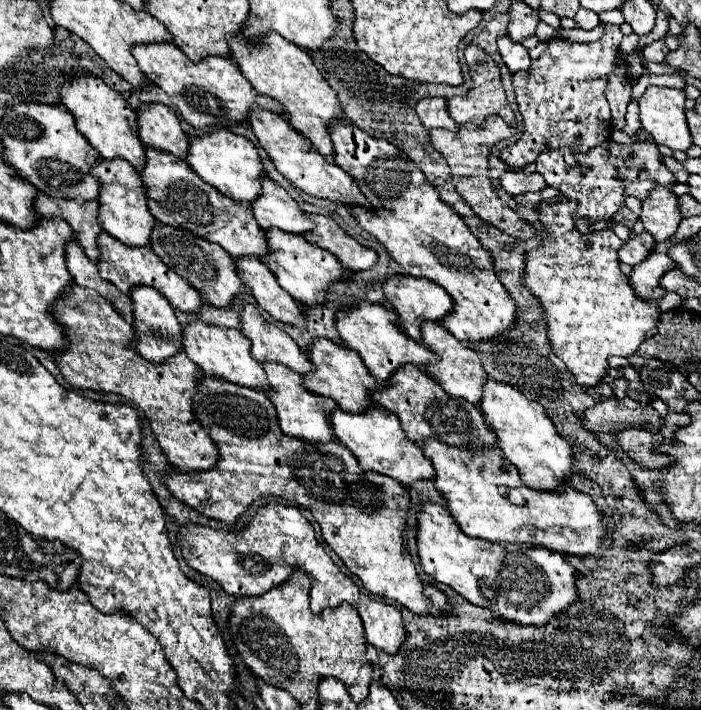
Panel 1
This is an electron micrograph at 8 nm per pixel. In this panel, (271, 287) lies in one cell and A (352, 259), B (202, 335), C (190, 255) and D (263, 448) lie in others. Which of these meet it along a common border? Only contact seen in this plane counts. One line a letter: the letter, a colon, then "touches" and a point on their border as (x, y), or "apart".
A: apart
B: apart
C: touches (238, 275)
D: apart

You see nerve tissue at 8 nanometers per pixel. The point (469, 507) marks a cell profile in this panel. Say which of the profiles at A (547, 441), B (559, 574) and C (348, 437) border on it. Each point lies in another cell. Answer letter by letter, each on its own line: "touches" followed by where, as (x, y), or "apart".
A: touches (520, 476)
B: touches (499, 541)
C: touches (428, 460)

